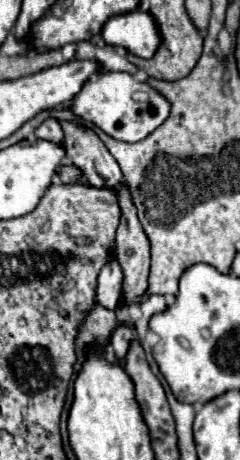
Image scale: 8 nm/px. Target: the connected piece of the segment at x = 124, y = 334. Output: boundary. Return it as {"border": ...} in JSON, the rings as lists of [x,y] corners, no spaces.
{"border":[[[118,324],[116,330],[112,332],[112,350],[114,350],[114,356],[116,360],[120,360],[120,364],[124,364],[124,352],[128,352],[128,344],[134,340],[134,332],[136,328],[130,328],[130,326],[124,326],[124,324]]]}

